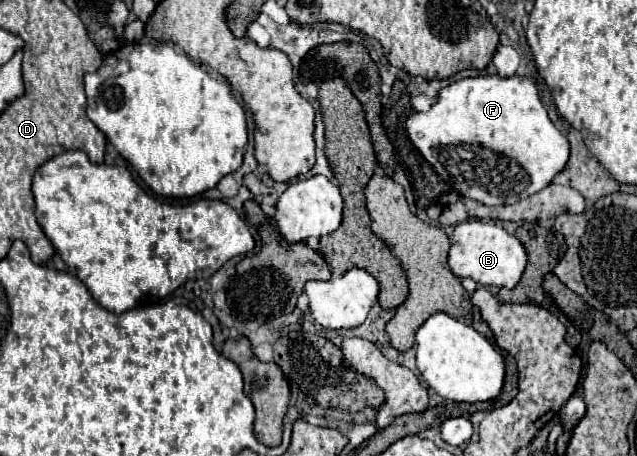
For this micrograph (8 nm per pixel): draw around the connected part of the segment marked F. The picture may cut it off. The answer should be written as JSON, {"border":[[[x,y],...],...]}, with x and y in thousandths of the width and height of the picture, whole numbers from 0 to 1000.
{"border":[[[783,164],[721,173],[686,204],[686,221],[673,243],[642,248],[636,283],[645,314],[683,371],[689,393],[702,397],[702,406],[727,432],[758,450],[802,450],[849,419],[893,353],[890,300],[865,270],[837,178],[818,164],[793,173]]]}

